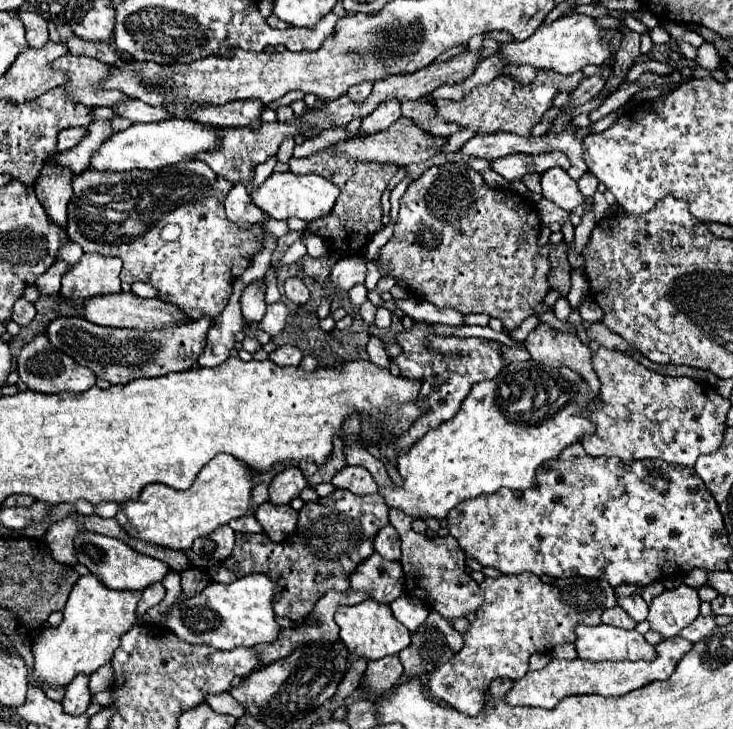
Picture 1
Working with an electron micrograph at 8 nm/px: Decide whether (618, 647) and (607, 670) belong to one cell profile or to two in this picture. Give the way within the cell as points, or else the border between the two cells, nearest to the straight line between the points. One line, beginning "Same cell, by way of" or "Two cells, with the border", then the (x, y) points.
Two cells, with the border (578, 658), (591, 662), (602, 662), (607, 660), (653, 661), (656, 658), (655, 647)

